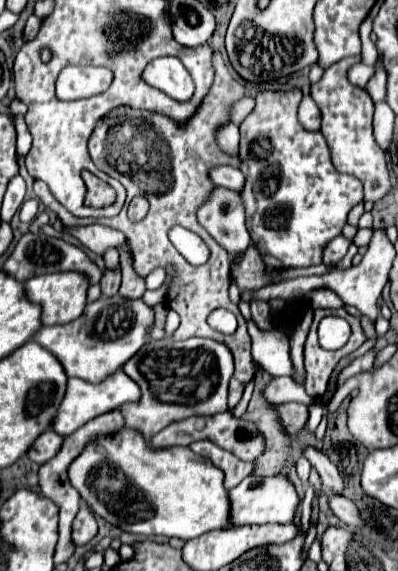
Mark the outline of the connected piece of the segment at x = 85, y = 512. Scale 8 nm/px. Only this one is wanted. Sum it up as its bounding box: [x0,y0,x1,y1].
[71,503,97,547]

